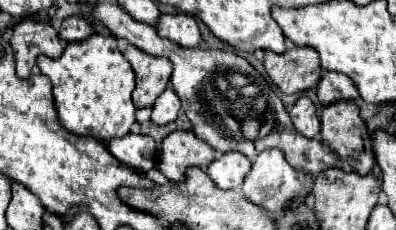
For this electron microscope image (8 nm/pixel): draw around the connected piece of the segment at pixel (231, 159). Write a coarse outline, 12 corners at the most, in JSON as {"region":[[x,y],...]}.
{"region":[[229,151],[209,165],[219,189],[239,189],[251,161]]}

